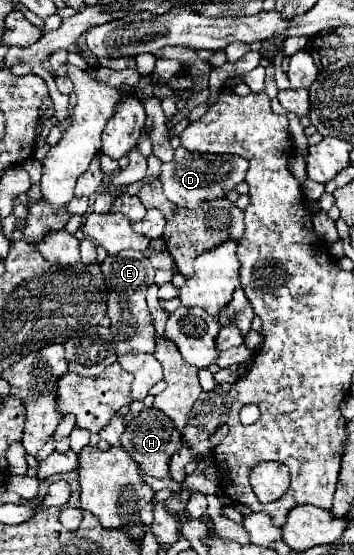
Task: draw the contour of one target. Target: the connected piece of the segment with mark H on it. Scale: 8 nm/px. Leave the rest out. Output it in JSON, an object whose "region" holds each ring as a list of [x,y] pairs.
{"region":[[[154,407],[142,409],[140,415],[136,415],[130,425],[122,433],[122,447],[134,457],[134,461],[140,465],[140,469],[146,475],[152,475],[156,479],[168,479],[170,477],[170,459],[172,455],[184,445],[182,435],[178,433],[176,425],[170,421],[168,415],[160,413]]]}

